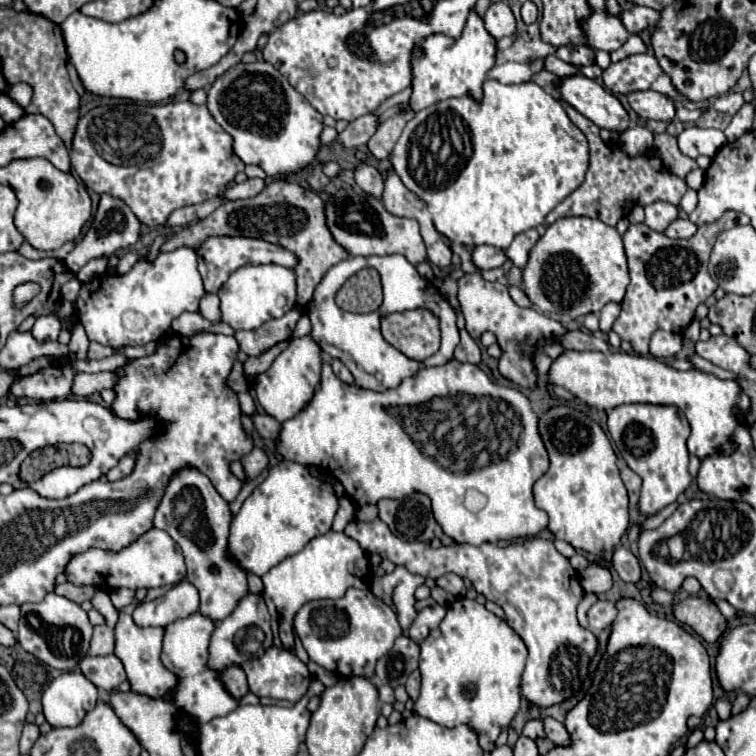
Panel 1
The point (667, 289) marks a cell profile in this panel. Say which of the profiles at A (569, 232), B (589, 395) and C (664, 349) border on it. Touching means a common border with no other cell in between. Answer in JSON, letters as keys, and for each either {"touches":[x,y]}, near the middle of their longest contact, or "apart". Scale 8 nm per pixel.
{"A":{"touches":[627,267]},"B":{"touches":[639,354]},"C":{"touches":[656,331]}}

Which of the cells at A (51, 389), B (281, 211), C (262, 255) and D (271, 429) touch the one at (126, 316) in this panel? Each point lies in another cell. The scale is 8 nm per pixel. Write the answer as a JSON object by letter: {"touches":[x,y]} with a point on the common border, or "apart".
{"A":"apart","B":{"touches":[179,247]},"C":{"touches":[199,272]},"D":"apart"}

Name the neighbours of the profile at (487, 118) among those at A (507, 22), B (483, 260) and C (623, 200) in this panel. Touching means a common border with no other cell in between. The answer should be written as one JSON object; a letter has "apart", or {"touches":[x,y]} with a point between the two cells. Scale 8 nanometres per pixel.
{"A":"apart","B":{"touches":[489,245]},"C":{"touches":[588,159]}}

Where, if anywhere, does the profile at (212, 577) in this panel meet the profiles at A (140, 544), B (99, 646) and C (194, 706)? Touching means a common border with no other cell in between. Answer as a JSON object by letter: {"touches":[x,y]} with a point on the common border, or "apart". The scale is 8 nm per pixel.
{"A":{"touches":[177,545]},"B":"apart","C":{"touches":[206,615]}}

